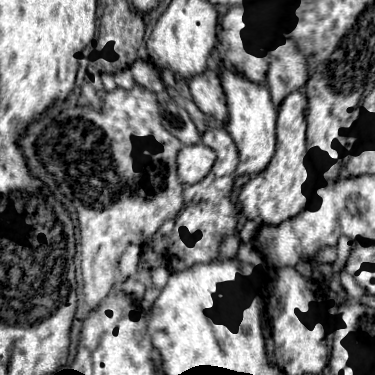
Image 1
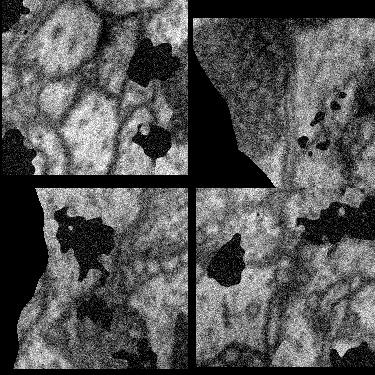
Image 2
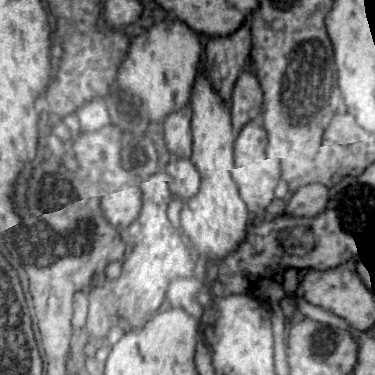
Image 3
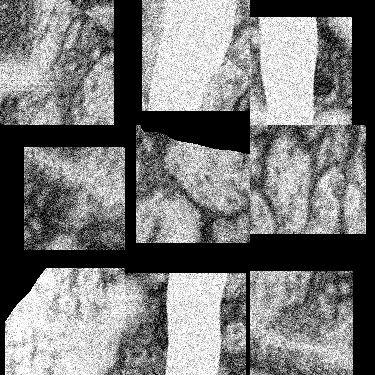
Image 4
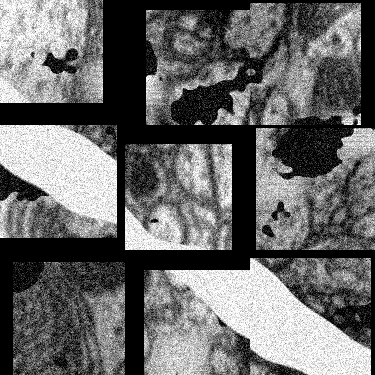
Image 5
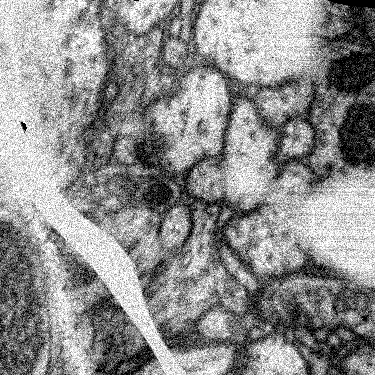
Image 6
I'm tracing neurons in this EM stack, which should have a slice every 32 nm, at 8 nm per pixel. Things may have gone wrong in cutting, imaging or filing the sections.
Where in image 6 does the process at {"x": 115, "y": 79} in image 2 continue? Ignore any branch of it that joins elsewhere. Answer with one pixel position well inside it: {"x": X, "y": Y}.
{"x": 276, "y": 103}

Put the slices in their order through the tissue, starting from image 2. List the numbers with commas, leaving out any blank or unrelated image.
2, 1, 4, 3, 5, 6

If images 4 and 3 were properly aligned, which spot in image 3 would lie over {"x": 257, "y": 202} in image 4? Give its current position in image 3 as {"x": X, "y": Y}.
{"x": 184, "y": 170}

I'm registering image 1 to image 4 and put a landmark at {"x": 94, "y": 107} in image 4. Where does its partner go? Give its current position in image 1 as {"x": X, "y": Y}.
{"x": 185, "y": 340}

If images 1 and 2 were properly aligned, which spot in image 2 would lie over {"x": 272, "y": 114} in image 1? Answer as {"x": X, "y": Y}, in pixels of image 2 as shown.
{"x": 116, "y": 120}

